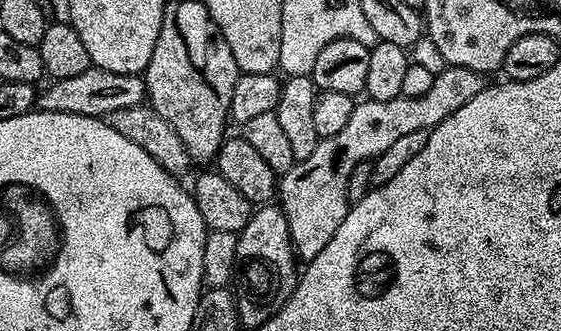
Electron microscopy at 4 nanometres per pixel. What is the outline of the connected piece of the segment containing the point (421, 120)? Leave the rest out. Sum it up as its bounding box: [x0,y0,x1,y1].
[279,65,486,263]

